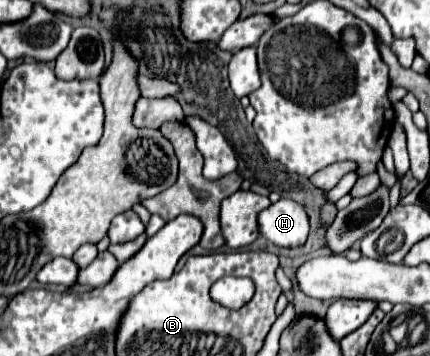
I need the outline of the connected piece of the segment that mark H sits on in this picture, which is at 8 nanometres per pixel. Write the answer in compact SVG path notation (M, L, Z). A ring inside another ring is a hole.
M280 198L258 214L260 236L282 248L298 248L308 238L308 216L304 206Z

